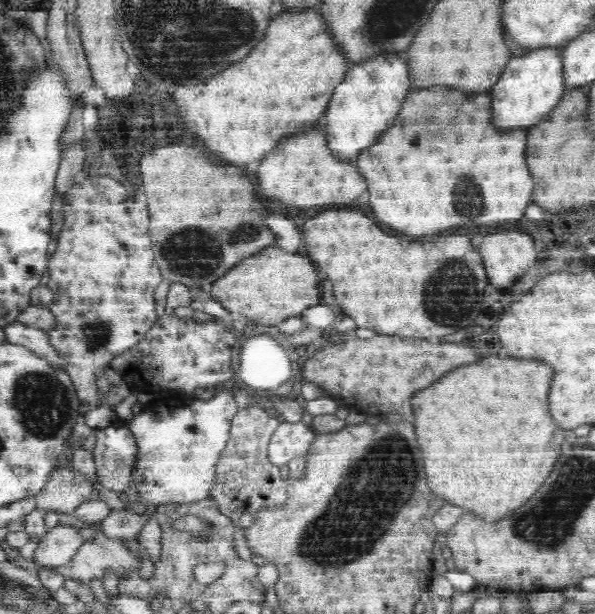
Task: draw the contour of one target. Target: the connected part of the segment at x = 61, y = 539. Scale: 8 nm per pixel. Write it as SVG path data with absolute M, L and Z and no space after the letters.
M59 525L55 529L49 529L43 539L40 540L32 561L36 565L42 565L42 567L67 565L83 543L81 528L79 535L77 535L75 527Z

